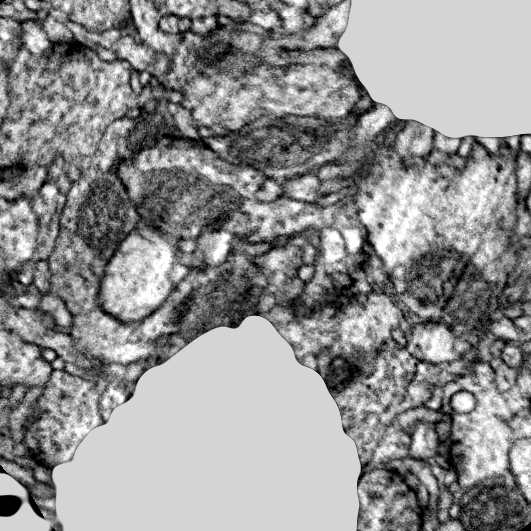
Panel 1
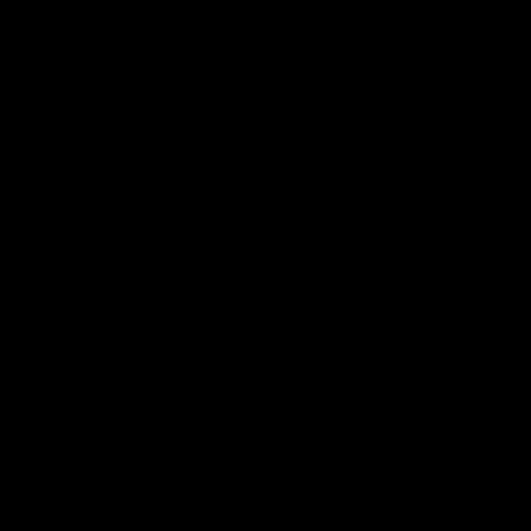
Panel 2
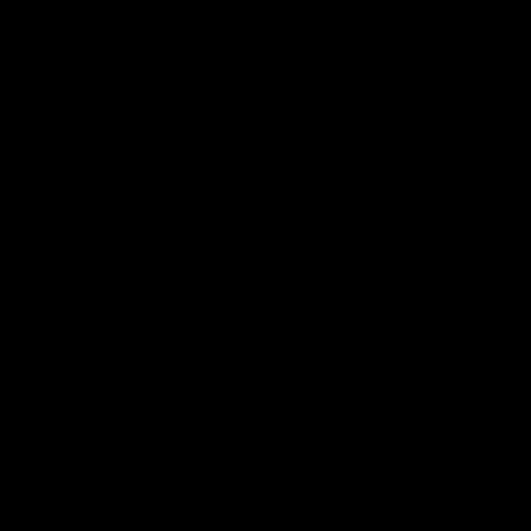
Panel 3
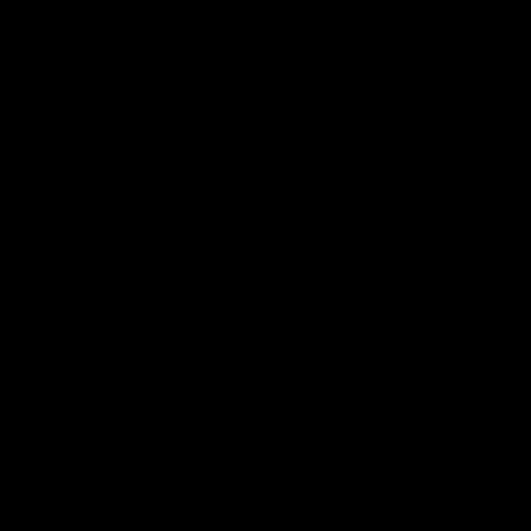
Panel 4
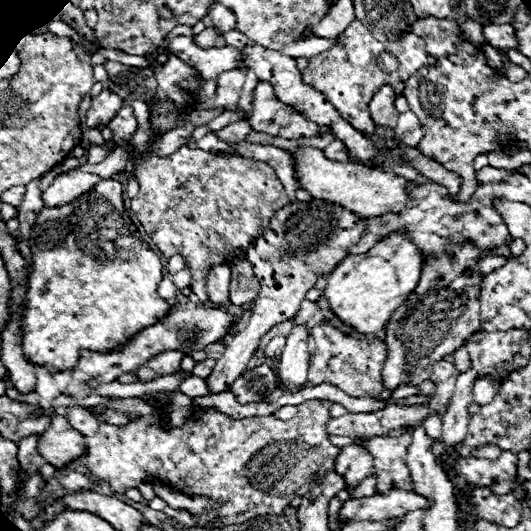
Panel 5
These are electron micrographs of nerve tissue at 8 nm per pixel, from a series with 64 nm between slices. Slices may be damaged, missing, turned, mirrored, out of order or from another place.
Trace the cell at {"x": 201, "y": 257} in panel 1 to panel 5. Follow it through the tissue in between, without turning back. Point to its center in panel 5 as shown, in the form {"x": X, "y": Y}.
{"x": 293, "y": 362}

